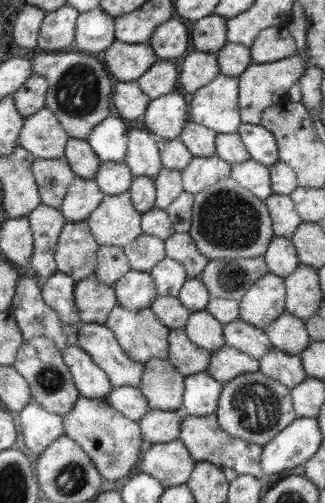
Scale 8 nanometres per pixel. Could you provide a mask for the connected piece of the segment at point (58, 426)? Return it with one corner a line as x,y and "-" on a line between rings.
32,402
18,415
18,421
23,429
25,446
35,457
65,434
64,416
54,414
36,402

